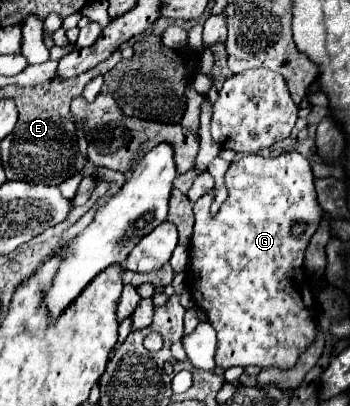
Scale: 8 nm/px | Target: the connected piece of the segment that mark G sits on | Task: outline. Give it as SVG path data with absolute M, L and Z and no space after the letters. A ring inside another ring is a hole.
M282 152L272 158L260 154L246 154L232 162L224 184L228 198L216 216L210 216L210 204L214 190L194 202L194 234L188 252L186 282L192 292L194 304L206 312L208 322L218 334L216 366L258 366L258 368L292 368L300 354L316 340L316 300L312 284L308 282L308 270L304 264L304 252L310 236L318 230L322 218L322 206L318 204L314 190L314 172L310 160L300 152ZM292 222L306 222L306 234L302 238L290 236Z

